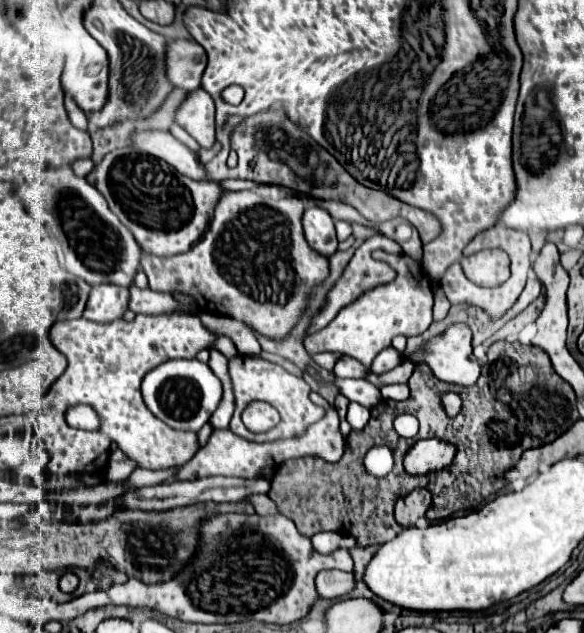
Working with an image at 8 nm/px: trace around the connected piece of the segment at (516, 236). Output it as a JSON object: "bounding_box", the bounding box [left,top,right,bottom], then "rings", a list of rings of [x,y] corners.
{"bounding_box":[465,224,531,302],"rings":[[[497,224],[481,234],[477,234],[471,244],[465,248],[467,252],[477,252],[483,248],[501,248],[511,258],[513,272],[513,302],[519,298],[525,280],[531,270],[531,242],[525,230],[513,230],[505,224]]]}

